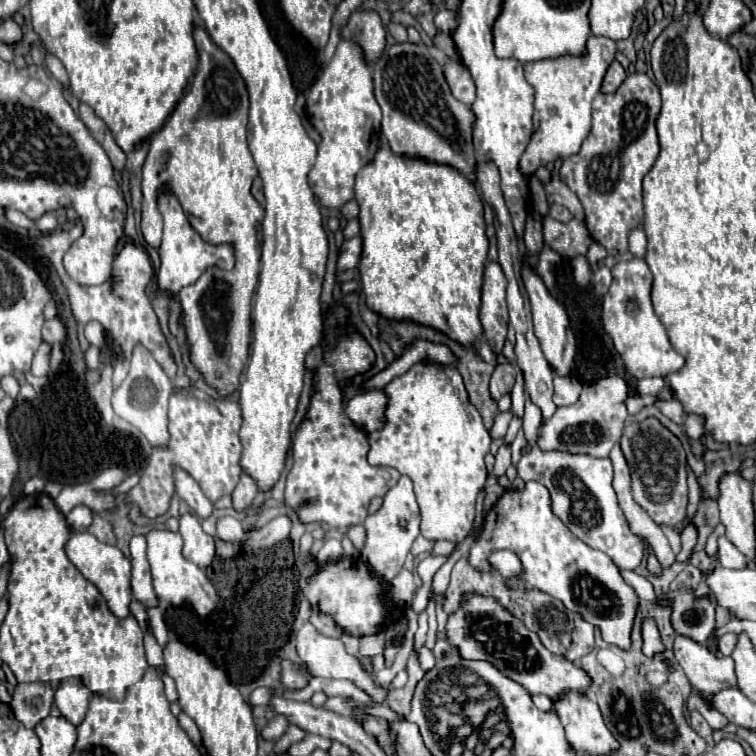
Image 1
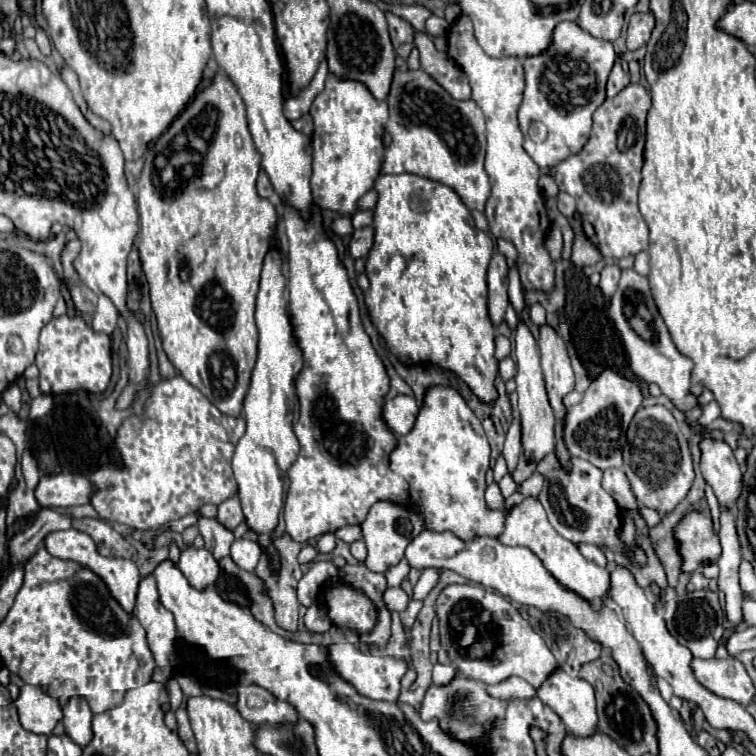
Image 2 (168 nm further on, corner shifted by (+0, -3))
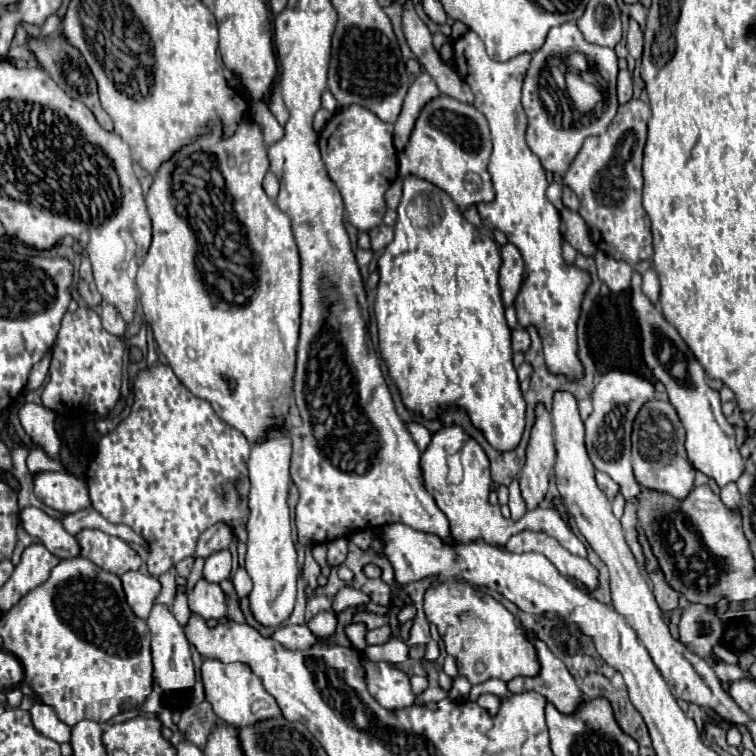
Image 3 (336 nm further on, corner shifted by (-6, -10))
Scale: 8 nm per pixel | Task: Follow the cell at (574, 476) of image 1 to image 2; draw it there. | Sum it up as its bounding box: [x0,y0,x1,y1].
[536,449,646,567]

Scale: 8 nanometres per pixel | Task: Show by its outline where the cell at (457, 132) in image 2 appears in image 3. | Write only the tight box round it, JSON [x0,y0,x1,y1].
[400,96,494,210]

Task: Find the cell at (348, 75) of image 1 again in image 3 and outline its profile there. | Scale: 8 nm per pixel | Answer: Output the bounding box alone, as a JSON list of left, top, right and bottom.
[320,106,398,232]

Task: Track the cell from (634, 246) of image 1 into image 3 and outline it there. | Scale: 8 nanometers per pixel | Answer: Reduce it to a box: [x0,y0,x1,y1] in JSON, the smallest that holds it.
[642,268,660,304]

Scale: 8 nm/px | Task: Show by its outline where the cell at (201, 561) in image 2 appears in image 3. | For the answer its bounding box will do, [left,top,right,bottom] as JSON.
[188,580,226,620]

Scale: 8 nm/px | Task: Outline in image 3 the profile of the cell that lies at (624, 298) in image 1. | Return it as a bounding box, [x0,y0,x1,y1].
[632,272,744,486]

